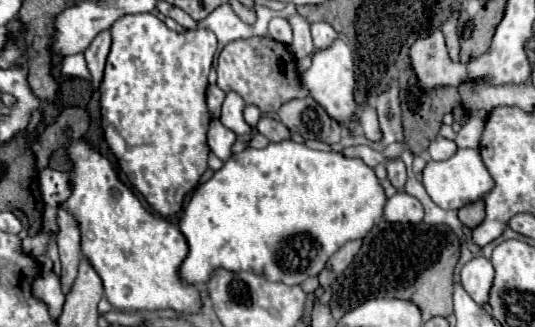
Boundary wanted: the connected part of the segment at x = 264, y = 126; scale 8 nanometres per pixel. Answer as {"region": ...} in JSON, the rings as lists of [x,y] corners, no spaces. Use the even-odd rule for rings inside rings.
{"region":[[[262,116],[258,120],[258,124],[256,124],[256,130],[260,134],[264,134],[270,142],[282,142],[282,140],[290,138],[290,130],[282,122],[278,122],[278,120],[270,118],[270,116]]]}

